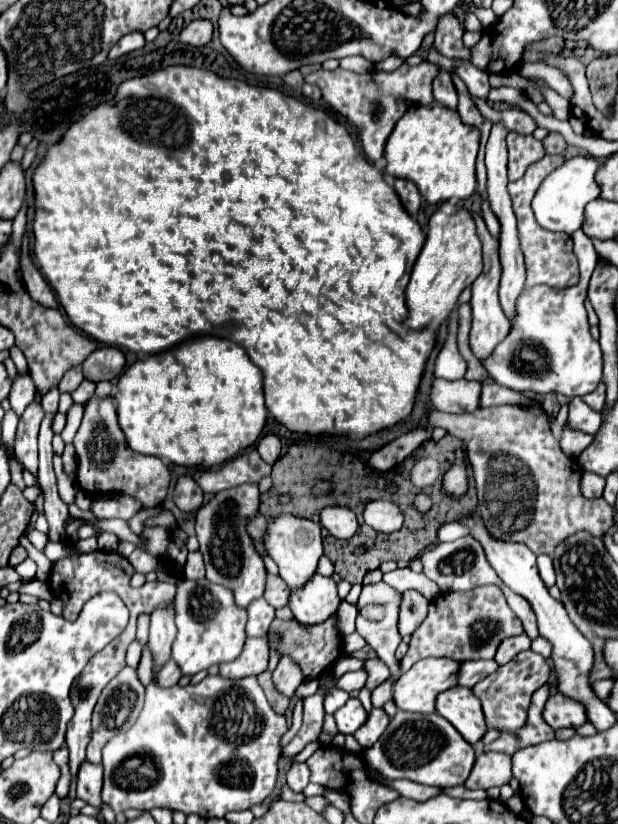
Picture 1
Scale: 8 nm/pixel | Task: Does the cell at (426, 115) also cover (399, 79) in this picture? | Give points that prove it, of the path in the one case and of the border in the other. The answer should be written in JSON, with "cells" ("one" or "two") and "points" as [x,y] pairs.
{"cells":"two","points":[[383,156],[386,142],[392,130],[396,127],[398,120],[406,114],[409,107],[415,105],[431,106],[435,104]]}

